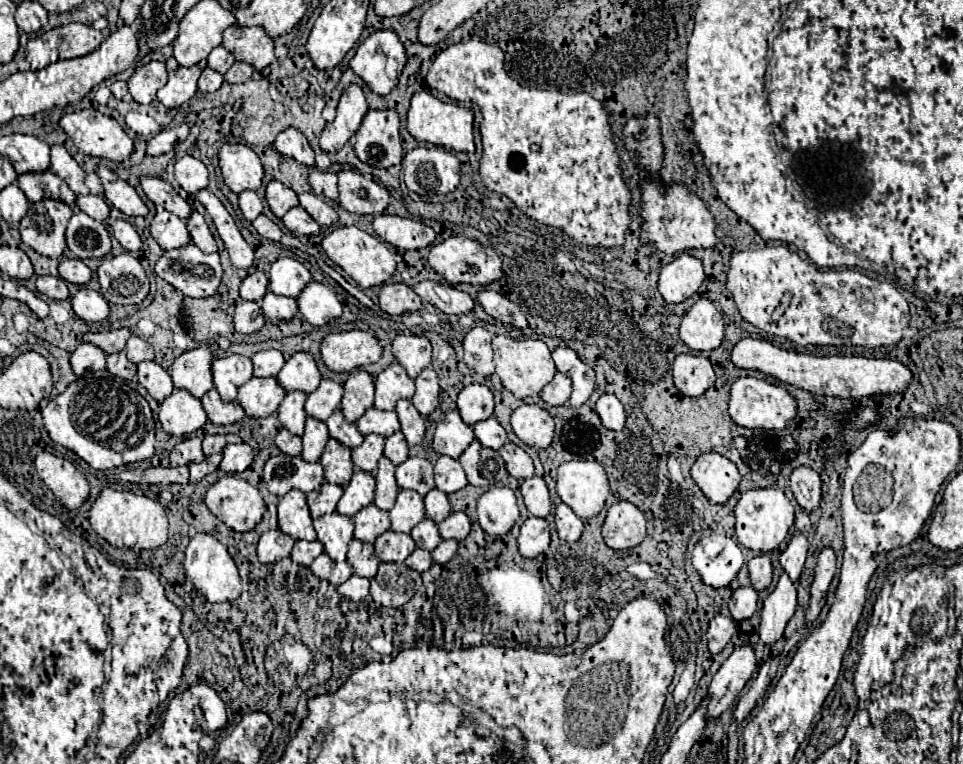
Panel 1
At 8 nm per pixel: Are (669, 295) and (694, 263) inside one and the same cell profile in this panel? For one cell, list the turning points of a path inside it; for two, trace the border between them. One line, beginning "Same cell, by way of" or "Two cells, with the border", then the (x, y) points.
Same cell, by way of (679, 281)

